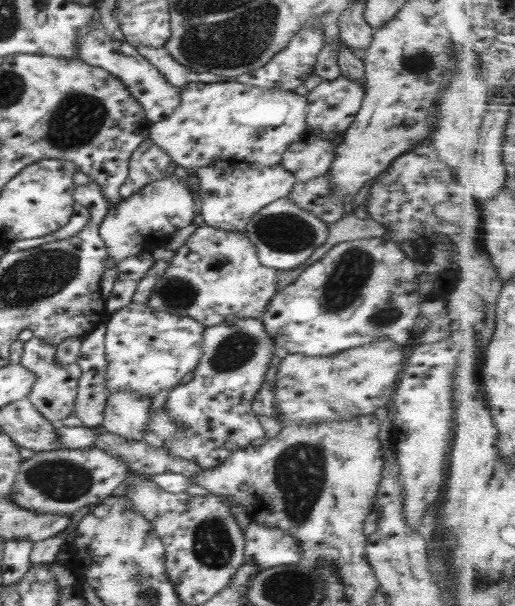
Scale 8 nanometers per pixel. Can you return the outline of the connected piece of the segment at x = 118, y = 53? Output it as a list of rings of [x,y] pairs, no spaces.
[[[99,17],[90,19],[85,24],[85,27],[79,30],[77,57],[86,62],[86,64],[111,72],[121,80],[121,83],[129,90],[129,93],[140,103],[140,106],[144,109],[145,117],[151,123],[164,118],[167,119],[180,104],[181,90],[168,83],[164,75],[137,51],[137,47],[114,40],[111,36],[108,36]]]

